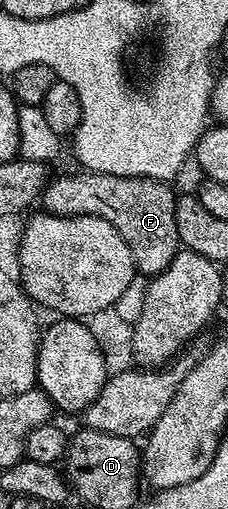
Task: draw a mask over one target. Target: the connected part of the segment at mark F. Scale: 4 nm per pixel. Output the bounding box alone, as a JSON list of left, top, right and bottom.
[39,172,181,276]

